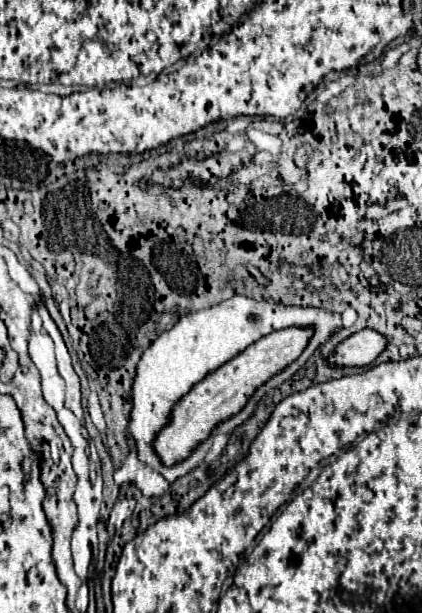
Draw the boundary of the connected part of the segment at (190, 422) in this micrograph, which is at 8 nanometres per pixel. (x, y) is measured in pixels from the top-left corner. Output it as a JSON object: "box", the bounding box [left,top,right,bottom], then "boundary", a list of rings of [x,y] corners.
{"box":[154,327,312,465],"boundary":[[[298,327],[274,331],[262,337],[260,341],[252,343],[244,353],[240,353],[238,357],[234,357],[232,361],[210,373],[204,381],[194,385],[192,391],[176,403],[170,425],[164,427],[154,441],[154,449],[160,455],[162,463],[174,465],[186,459],[220,421],[238,413],[262,383],[266,383],[272,375],[280,373],[286,365],[290,365],[304,351],[310,335],[312,329],[298,329]]]}

